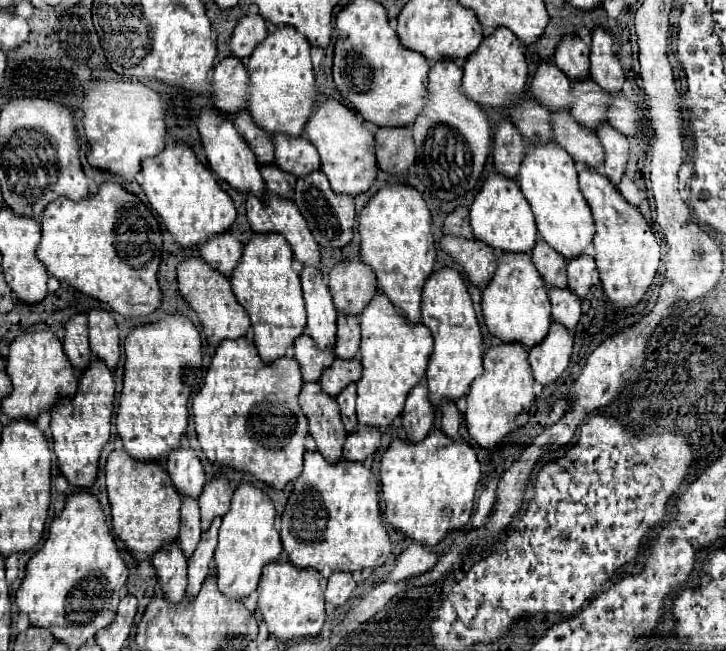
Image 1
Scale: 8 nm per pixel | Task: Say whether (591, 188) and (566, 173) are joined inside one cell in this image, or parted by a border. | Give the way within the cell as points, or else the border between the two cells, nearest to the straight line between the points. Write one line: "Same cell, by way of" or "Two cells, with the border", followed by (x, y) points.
Two cells, with the border (579, 170), (577, 173), (579, 187), (586, 202), (590, 205), (595, 224), (595, 234), (591, 248)

